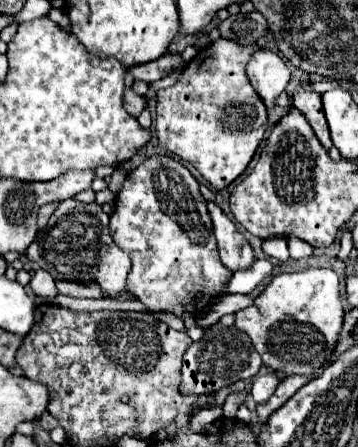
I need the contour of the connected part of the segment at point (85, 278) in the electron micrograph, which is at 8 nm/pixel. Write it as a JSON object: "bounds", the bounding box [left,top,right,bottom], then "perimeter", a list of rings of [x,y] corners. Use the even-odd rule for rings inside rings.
{"bounds":[26,199,132,299],"perimeter":[[[76,199],[62,201],[48,221],[48,233],[38,233],[36,241],[26,249],[26,257],[46,269],[54,279],[100,285],[106,299],[118,299],[118,295],[130,293],[126,285],[132,267],[130,257],[114,245],[108,229],[108,215],[96,203],[84,205]]]}

